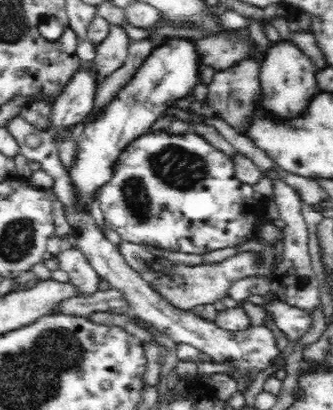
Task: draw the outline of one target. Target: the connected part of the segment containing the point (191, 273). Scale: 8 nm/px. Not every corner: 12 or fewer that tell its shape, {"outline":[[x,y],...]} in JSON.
{"outline":[[122,238],[118,250],[168,302],[190,311],[246,276],[274,274],[273,245],[193,266]]}

